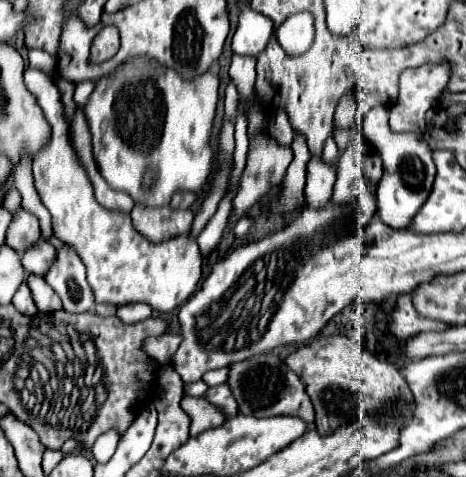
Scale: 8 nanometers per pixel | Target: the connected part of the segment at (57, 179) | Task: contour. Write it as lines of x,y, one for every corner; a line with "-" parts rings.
27,67
23,73
25,87
37,99
51,127
51,139
35,153
33,177
35,189
41,203
53,215
55,237
75,247
77,255
87,267
87,281
95,291
97,303
129,305
129,303
149,303
155,311
171,311
185,303
197,289
201,277
201,251
195,239
189,235
179,235
167,243
147,243
131,227
129,215
115,215
115,211
103,211
95,203
91,181
79,163
75,149
67,137
67,121
63,117
63,105
59,99
57,85
39,69

